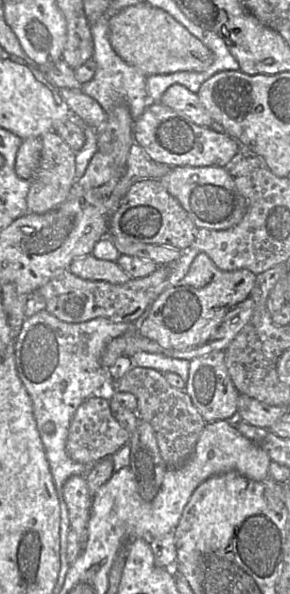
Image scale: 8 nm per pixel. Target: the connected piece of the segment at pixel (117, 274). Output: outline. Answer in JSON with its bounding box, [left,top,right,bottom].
[68,254,131,284]

